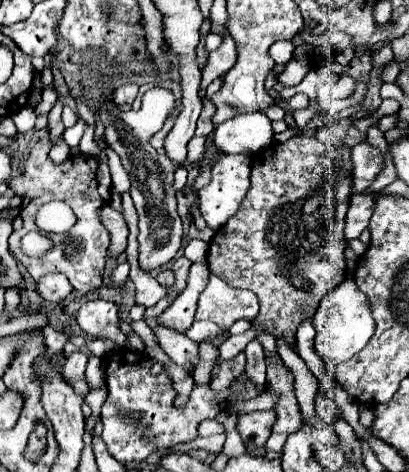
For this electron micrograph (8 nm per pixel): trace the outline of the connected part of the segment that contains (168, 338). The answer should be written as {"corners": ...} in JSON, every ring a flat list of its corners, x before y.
{"corners":[[156,327,152,329,160,349,180,367,190,371,198,363,198,343,190,341,186,335,166,329,166,327]]}

